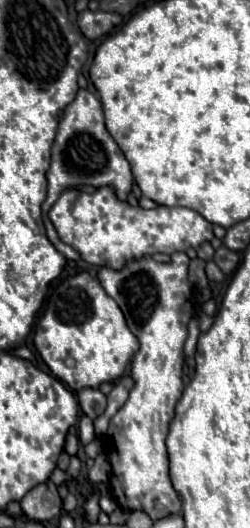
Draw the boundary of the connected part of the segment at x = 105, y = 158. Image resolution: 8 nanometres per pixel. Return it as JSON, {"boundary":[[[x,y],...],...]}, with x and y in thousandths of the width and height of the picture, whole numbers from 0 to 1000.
{"boundary":[[[324,169],[308,184],[260,203],[252,225],[236,229],[228,259],[204,278],[204,316],[180,335],[188,335],[188,371],[168,386],[168,419],[184,445],[200,456],[212,456],[212,464],[260,483],[264,491],[308,492],[316,481],[236,456],[228,439],[192,409],[196,398],[228,373],[244,369],[244,362],[316,354],[316,350],[356,350],[380,358],[444,354],[460,362],[460,373],[484,381],[508,381],[508,373],[532,362],[532,331],[524,331],[516,305],[500,301],[476,275],[452,267],[452,259],[420,244],[412,203],[404,203],[404,191],[372,176]]]}

